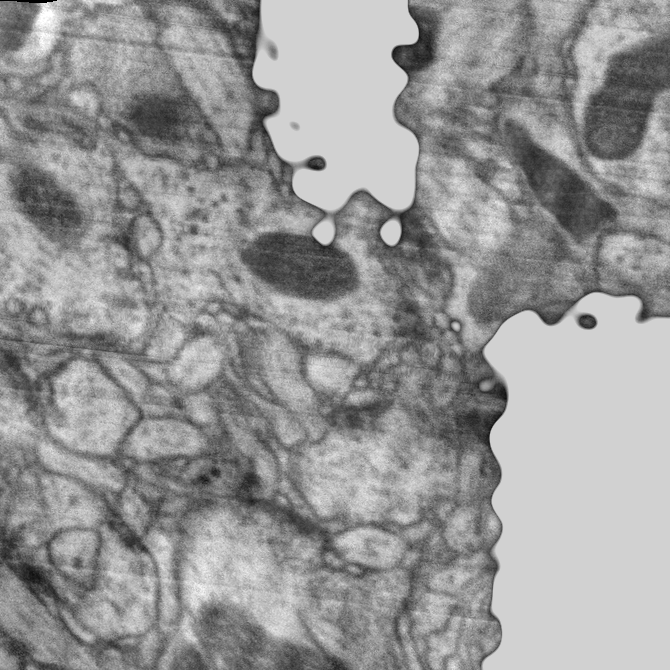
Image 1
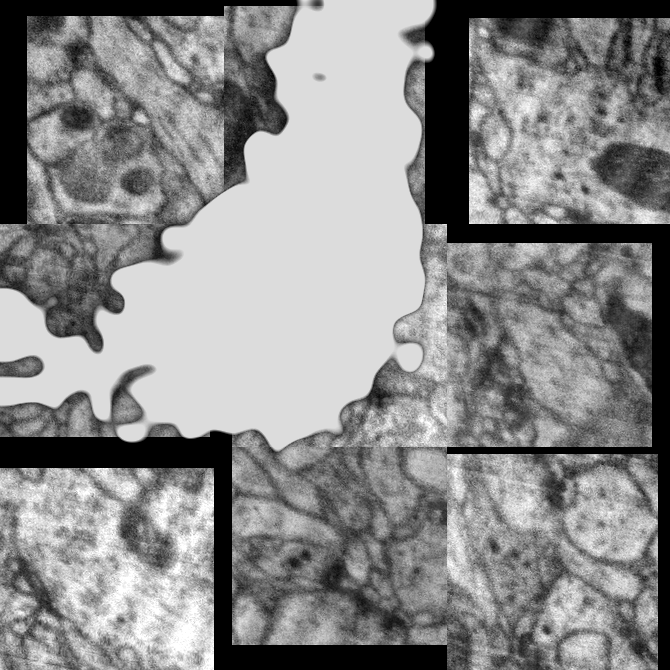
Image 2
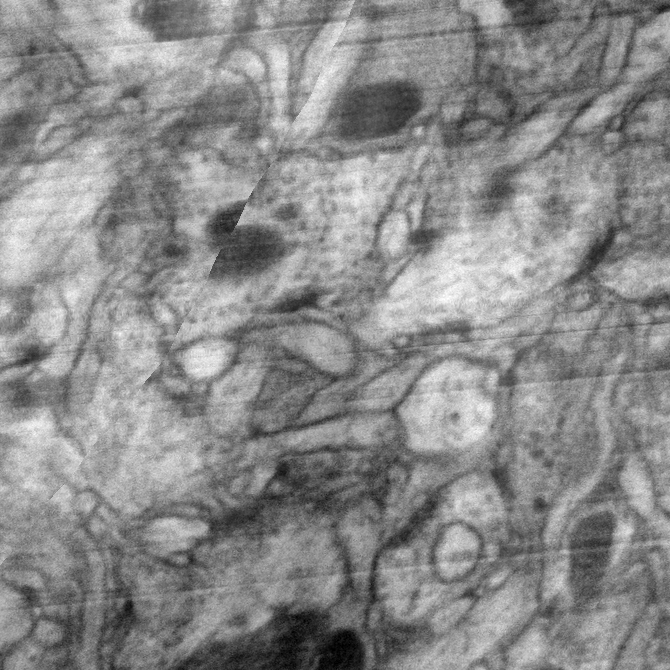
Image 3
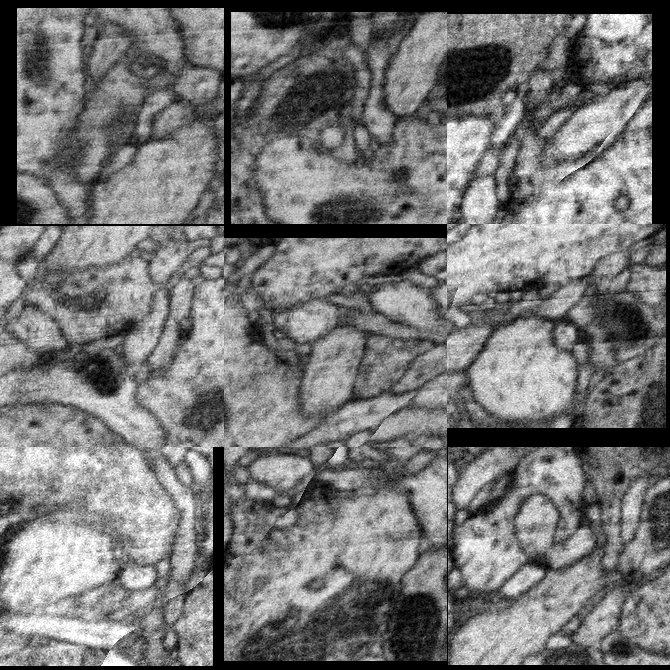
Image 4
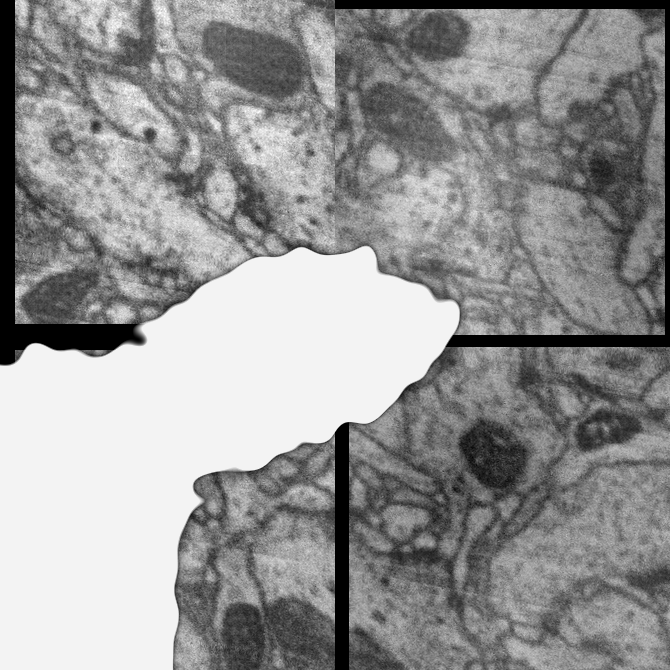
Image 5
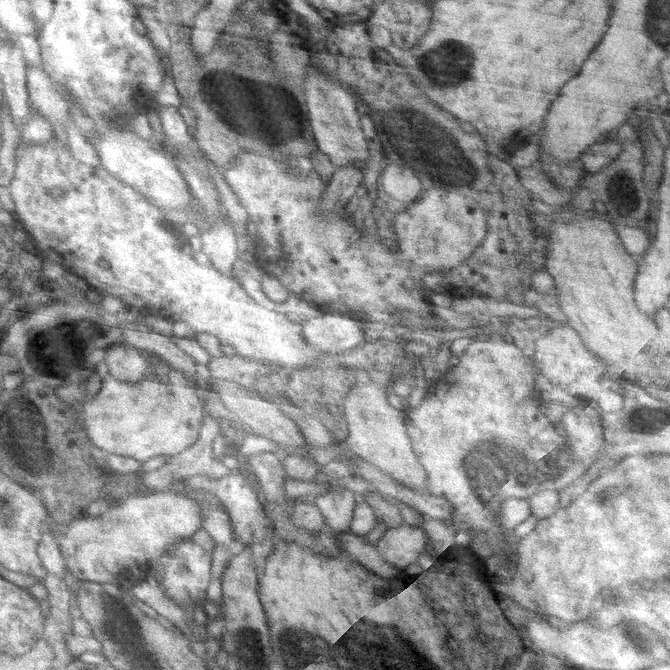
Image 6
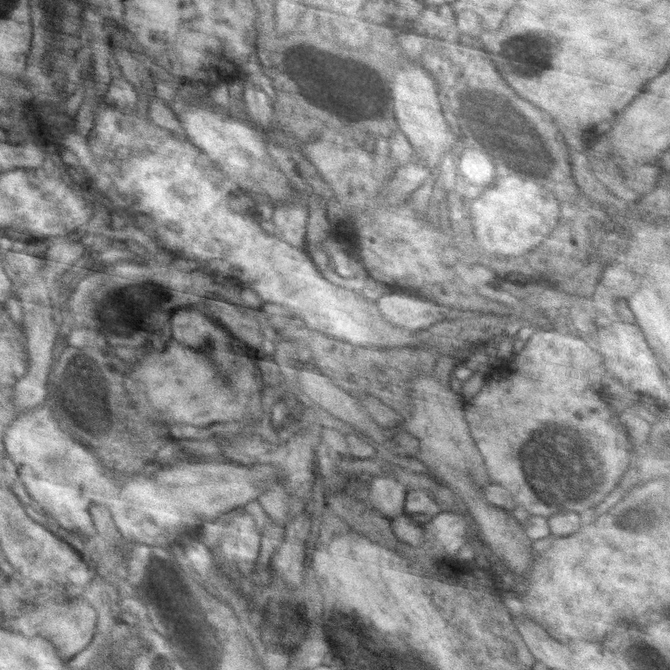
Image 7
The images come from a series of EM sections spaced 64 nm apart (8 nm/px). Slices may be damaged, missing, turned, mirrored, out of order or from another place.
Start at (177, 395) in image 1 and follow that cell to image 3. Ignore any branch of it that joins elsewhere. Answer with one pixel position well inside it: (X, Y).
(316, 344)

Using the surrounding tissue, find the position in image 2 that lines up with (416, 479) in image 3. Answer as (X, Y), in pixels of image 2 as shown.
(632, 592)

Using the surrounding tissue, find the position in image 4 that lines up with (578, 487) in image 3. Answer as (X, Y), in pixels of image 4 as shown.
(658, 460)

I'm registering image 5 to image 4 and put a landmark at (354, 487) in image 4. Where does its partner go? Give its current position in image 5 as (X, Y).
(317, 506)

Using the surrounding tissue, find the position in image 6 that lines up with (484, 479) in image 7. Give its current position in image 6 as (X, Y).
(429, 493)

